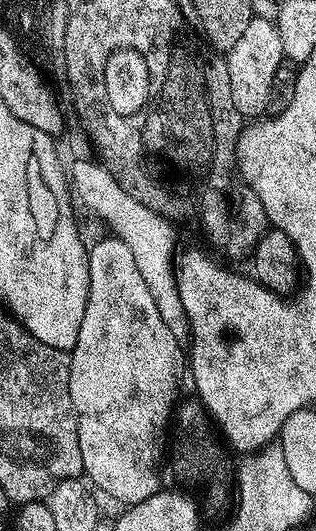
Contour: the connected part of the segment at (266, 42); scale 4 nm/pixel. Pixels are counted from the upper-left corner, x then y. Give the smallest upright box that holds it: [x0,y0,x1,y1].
[226,17,283,120]

